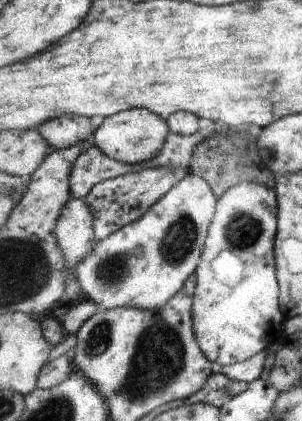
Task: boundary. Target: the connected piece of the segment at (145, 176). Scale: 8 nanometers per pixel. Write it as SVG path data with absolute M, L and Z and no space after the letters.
M158 167L98 184L85 200L91 205L92 212L95 213L95 231L99 240L107 239L111 234L142 219L159 200L163 199L163 196L166 196L177 184L180 184L189 175L189 172L186 169Z

